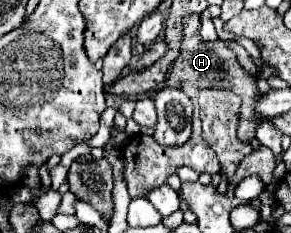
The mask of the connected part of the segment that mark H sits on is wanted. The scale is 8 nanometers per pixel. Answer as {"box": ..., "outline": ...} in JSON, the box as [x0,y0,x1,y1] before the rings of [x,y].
{"box":[164,16,264,142],"outline":[[[186,16],[184,20],[184,40],[182,40],[182,48],[180,48],[180,56],[176,58],[176,62],[172,64],[164,86],[177,88],[183,91],[183,88],[197,88],[198,93],[201,88],[208,88],[208,84],[212,84],[214,88],[236,88],[236,94],[242,98],[242,126],[240,126],[240,134],[244,138],[244,142],[250,142],[256,134],[256,124],[260,124],[264,118],[256,116],[256,100],[260,96],[264,96],[258,86],[256,86],[256,76],[246,72],[236,58],[236,52],[232,48],[228,48],[228,44],[224,40],[216,40],[216,42],[204,42],[200,38],[200,18],[198,16]]]}

